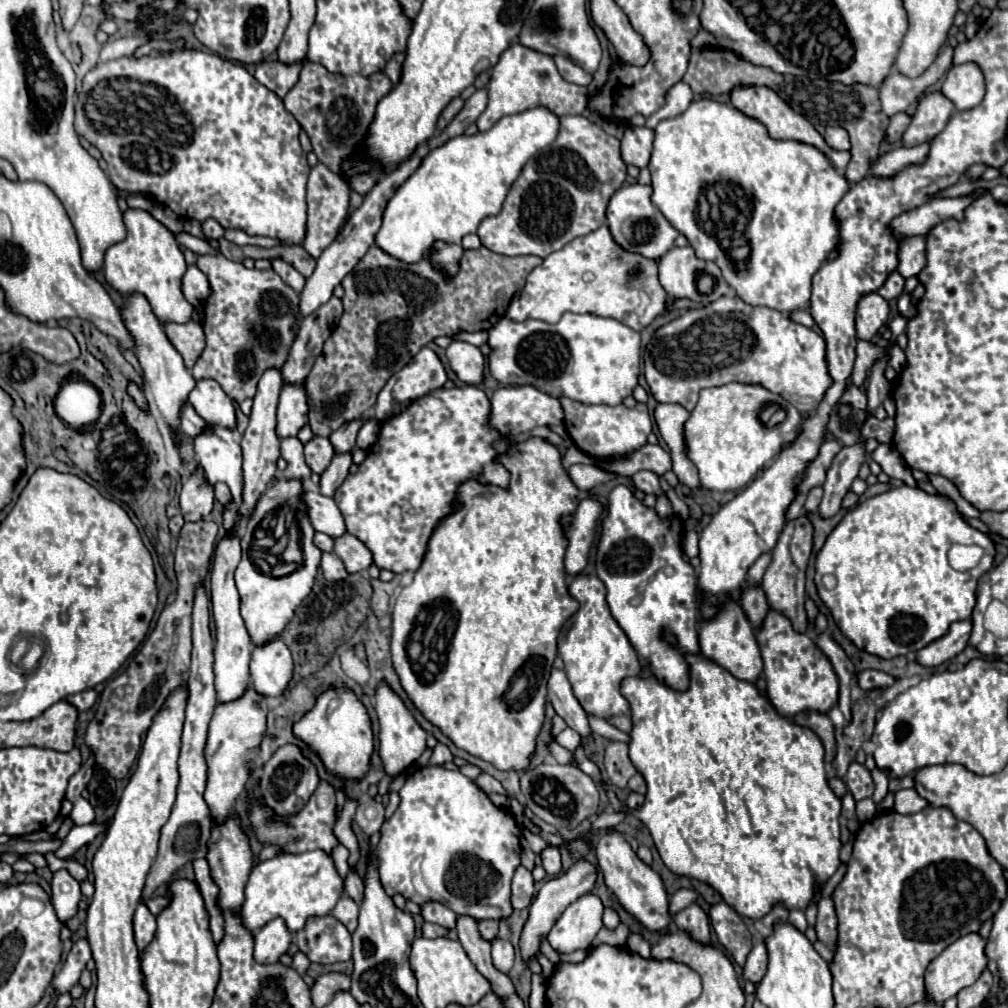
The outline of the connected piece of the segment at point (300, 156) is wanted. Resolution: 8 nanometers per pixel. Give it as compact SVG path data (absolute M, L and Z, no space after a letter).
M182 50L182 52L172 52L168 56L142 56L142 58L122 56L116 60L100 62L82 80L82 90L76 100L76 132L102 152L102 158L108 162L110 182L120 190L144 194L144 196L168 206L180 218L198 220L198 222L214 218L224 228L240 228L250 236L278 238L284 244L302 244L302 240L304 240L304 234L306 234L306 180L308 180L310 166L306 162L306 154L302 152L300 140L298 140L300 124L284 108L282 98L278 98L272 90L262 86L238 62L226 60L212 52L200 52L200 50Z

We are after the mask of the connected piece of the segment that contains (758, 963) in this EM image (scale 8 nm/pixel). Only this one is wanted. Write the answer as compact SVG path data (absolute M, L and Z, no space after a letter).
M764 940L754 944L748 960L746 960L746 966L744 966L744 978L758 984L764 974L766 974L766 968L768 968L768 952L766 952L766 944Z

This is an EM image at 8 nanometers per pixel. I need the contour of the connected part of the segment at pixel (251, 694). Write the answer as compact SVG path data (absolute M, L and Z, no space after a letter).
M248 688L240 700L218 706L214 712L214 718L208 728L208 742L204 748L204 758L208 764L204 800L210 808L210 816L216 826L222 826L228 820L228 816L234 808L234 800L242 794L242 790L246 786L248 768L252 766L252 762L258 754L262 734L266 730L266 712L268 710L264 706L264 698L260 694L256 694L254 688Z

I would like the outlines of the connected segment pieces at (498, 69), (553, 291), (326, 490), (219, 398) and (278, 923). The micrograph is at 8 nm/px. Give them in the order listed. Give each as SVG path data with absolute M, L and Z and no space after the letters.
M512 44L498 60L498 64L492 68L492 78L488 84L488 104L486 110L476 120L478 130L492 128L500 118L526 112L536 106L548 106L558 116L568 114L582 114L588 106L588 90L584 86L576 86L566 82L550 56L528 50L526 46Z
M604 224L600 230L594 230L584 238L574 238L562 250L544 258L544 262L528 274L522 296L518 302L508 306L506 316L516 322L534 318L556 324L564 312L598 314L612 316L632 330L642 330L664 312L666 298L666 290L658 280L656 260L616 246L608 226Z
M338 454L338 456L334 456L334 460L328 466L328 470L324 470L324 474L320 474L320 494L334 496L336 488L348 476L350 464L352 464L352 456L350 454Z
M214 380L196 382L196 388L190 392L190 404L206 422L216 426L228 426L228 430L236 430L234 404L224 394L218 382Z
M282 918L268 922L254 934L254 958L260 964L274 964L290 946L290 932Z

